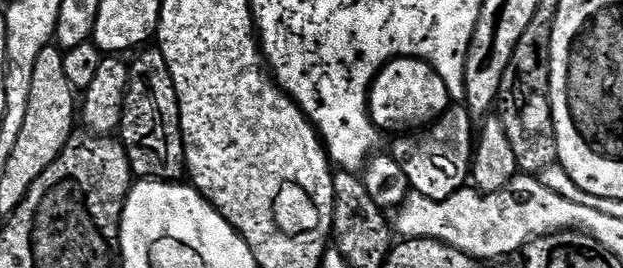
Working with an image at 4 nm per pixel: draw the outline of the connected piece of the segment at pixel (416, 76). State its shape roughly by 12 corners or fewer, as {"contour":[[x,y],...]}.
{"contour":[[398,57],[375,75],[371,121],[422,131],[452,104],[435,68]]}

